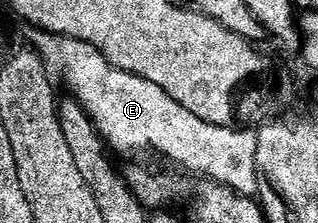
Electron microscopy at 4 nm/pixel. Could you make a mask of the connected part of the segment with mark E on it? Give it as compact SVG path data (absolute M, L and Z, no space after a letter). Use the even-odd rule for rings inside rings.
M44 31L34 32L32 48L40 53L45 64L58 78L65 80L65 85L70 89L72 96L81 102L97 124L101 136L105 138L110 146L117 149L150 149L177 165L182 165L190 174L202 173L202 178L215 181L221 185L227 185L242 193L244 197L256 198L262 187L261 171L257 167L257 133L244 133L241 127L230 127L227 125L212 125L199 115L187 111L167 91L155 87L155 83L147 83L147 79L131 75L119 67L115 67L103 56L91 43L76 41L70 37L58 37L56 33Z

